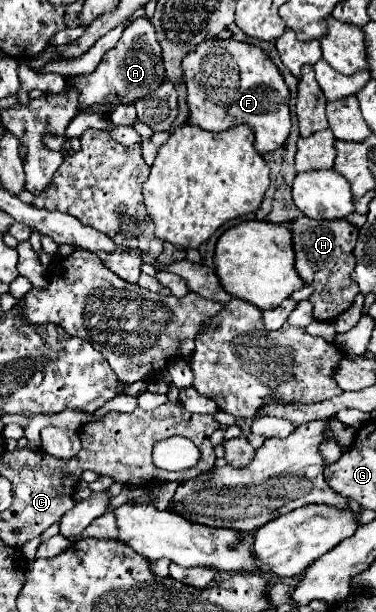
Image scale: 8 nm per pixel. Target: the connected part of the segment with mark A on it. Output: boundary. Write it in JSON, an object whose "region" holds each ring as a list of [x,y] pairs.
{"region":[[[137,18],[131,22],[125,30],[123,36],[119,38],[117,46],[109,50],[103,56],[105,64],[99,64],[95,72],[91,74],[79,74],[79,76],[69,76],[67,86],[77,88],[79,92],[79,108],[87,110],[95,104],[111,104],[119,100],[121,104],[135,104],[141,98],[147,98],[151,92],[159,88],[159,84],[165,80],[165,68],[161,62],[161,46],[155,36],[155,28],[147,18]]]}

